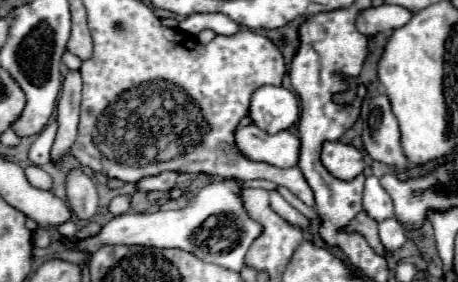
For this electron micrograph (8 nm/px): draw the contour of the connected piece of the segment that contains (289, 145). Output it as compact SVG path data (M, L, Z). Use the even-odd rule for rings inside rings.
M253 124L241 126L235 130L235 144L239 152L251 162L291 168L299 160L299 138L289 130L271 136Z

